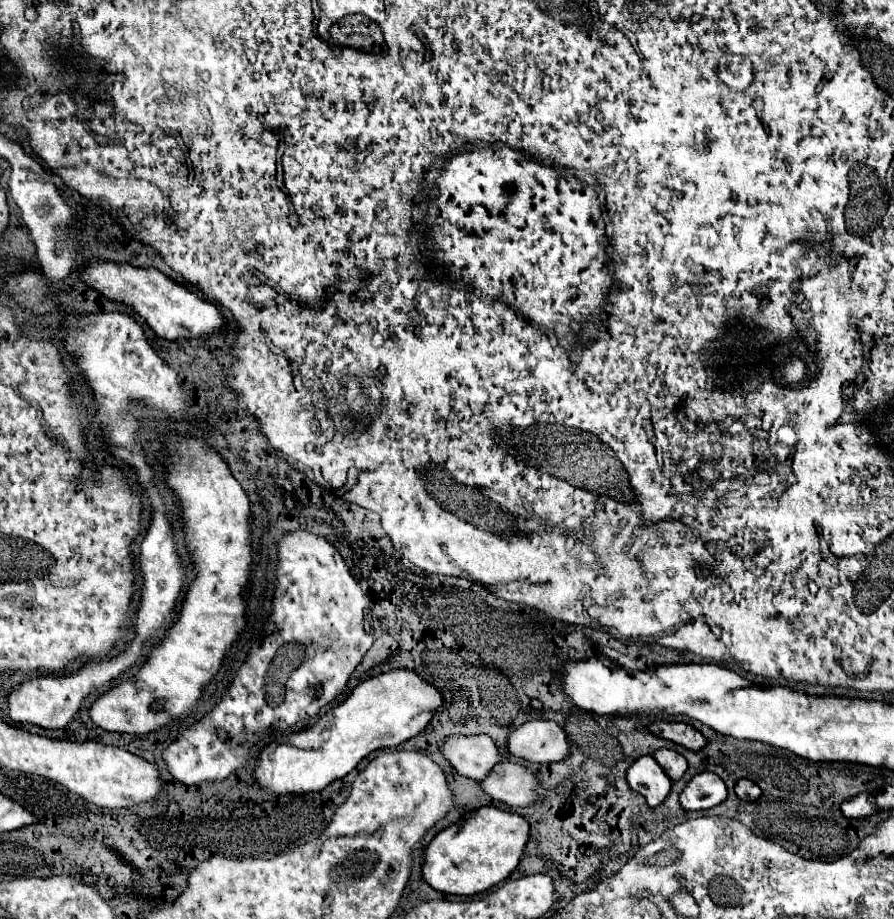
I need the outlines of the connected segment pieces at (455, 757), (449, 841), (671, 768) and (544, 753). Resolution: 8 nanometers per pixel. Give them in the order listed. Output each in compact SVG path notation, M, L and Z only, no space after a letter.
M486 734L478 736L446 736L440 744L440 754L452 764L452 768L472 780L482 780L500 762L494 740Z
M482 806L456 824L438 832L424 848L422 878L438 892L474 896L508 878L518 866L528 842L528 822L512 812L496 806Z
M662 748L662 750L656 750L652 756L664 768L664 772L670 776L670 780L678 780L686 772L686 768L688 768L686 758L682 754L678 754L676 750Z
M534 720L510 732L508 752L520 760L550 764L564 760L570 752L570 744L564 730L556 722Z

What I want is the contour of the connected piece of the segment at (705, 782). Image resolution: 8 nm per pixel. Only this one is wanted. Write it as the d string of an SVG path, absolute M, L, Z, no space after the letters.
M700 772L680 792L680 806L684 810L708 810L724 802L726 796L726 784L716 774Z

